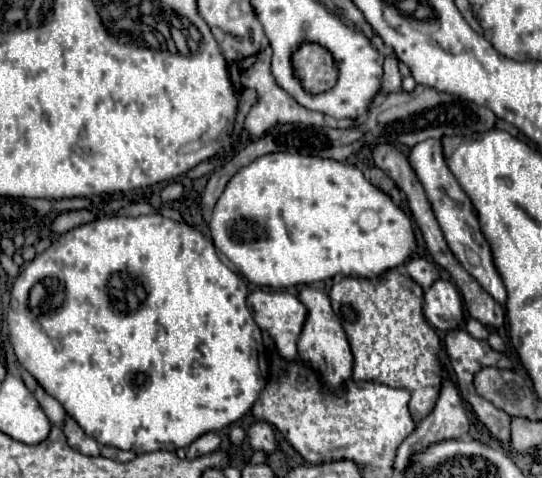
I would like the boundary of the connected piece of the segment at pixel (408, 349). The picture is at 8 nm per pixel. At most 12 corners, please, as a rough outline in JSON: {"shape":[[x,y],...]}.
{"shape":[[400,268],[330,290],[352,380],[410,392],[430,414],[440,338]]}

